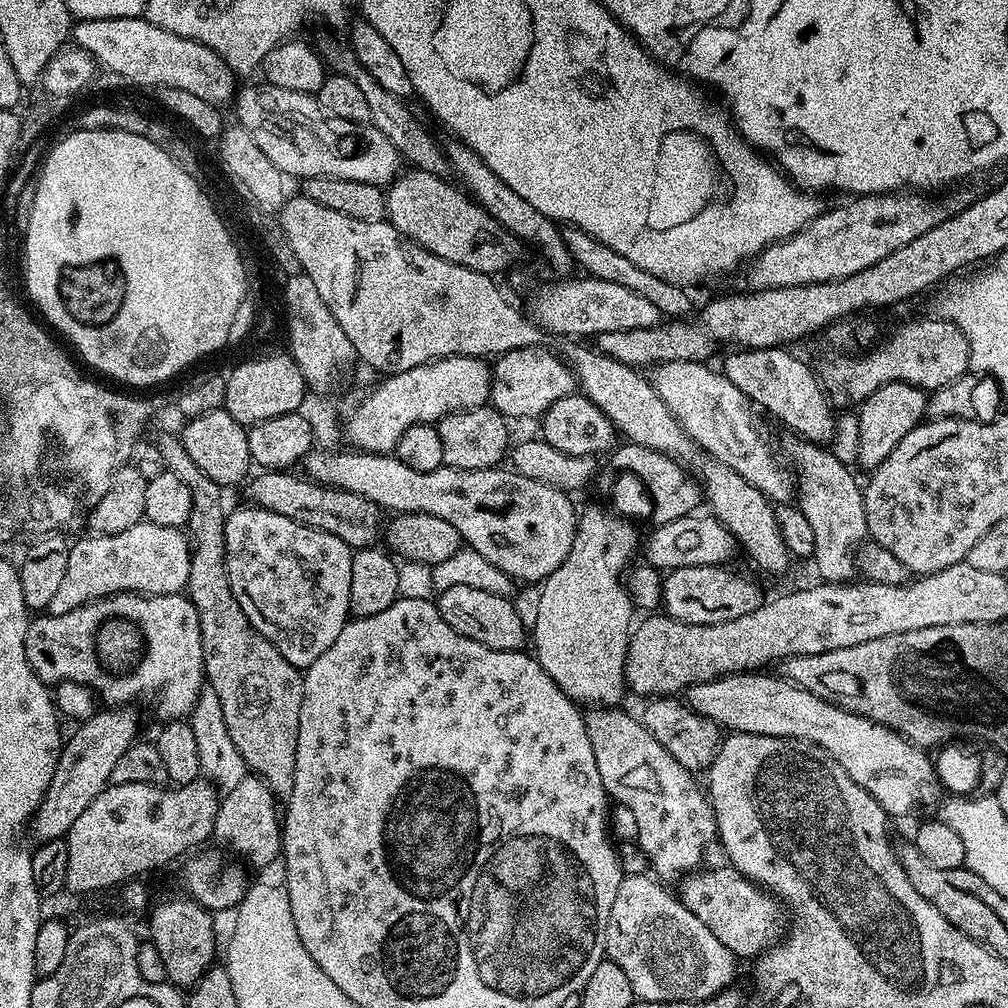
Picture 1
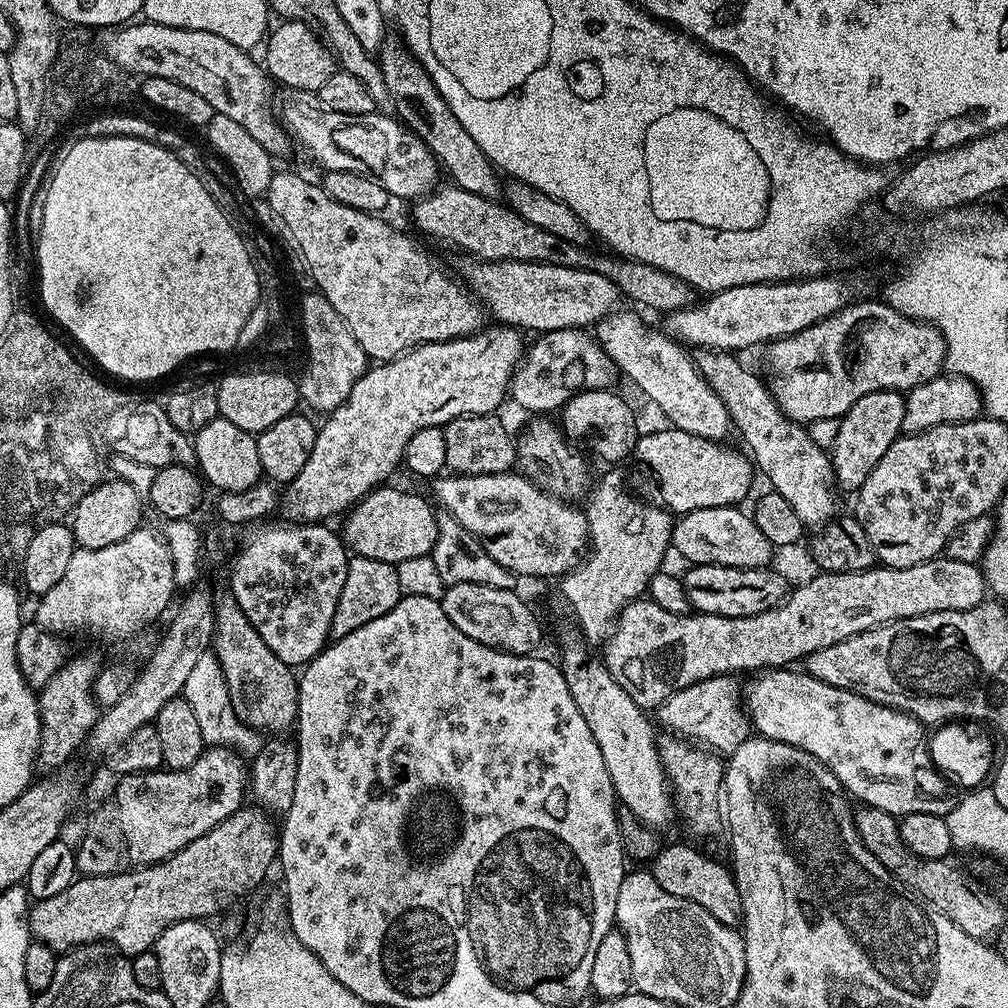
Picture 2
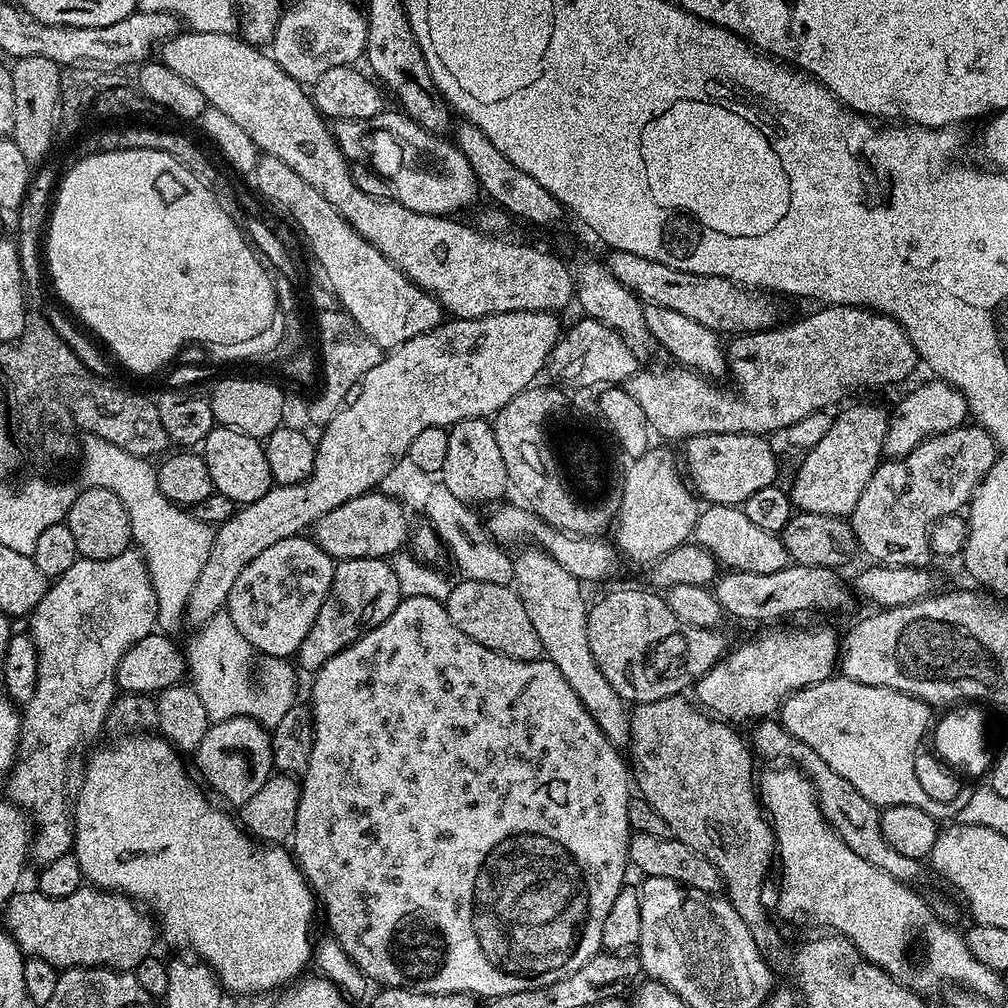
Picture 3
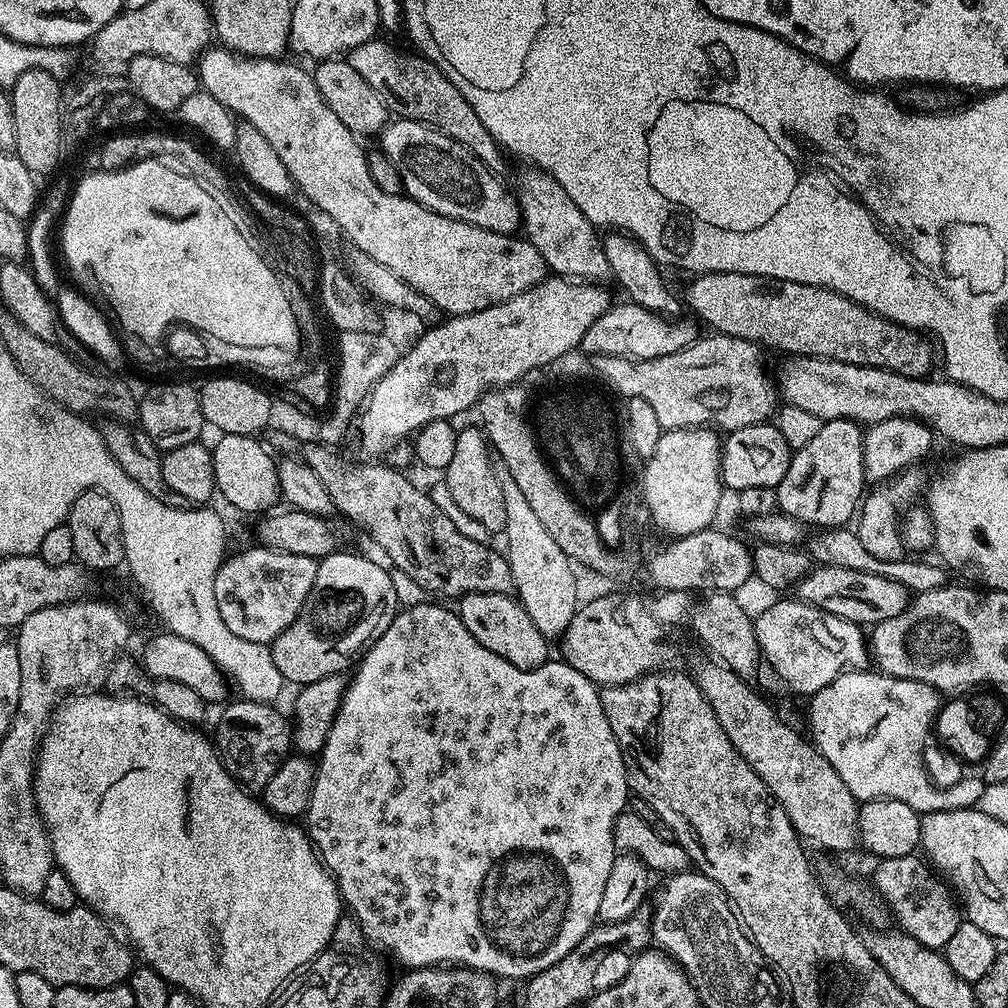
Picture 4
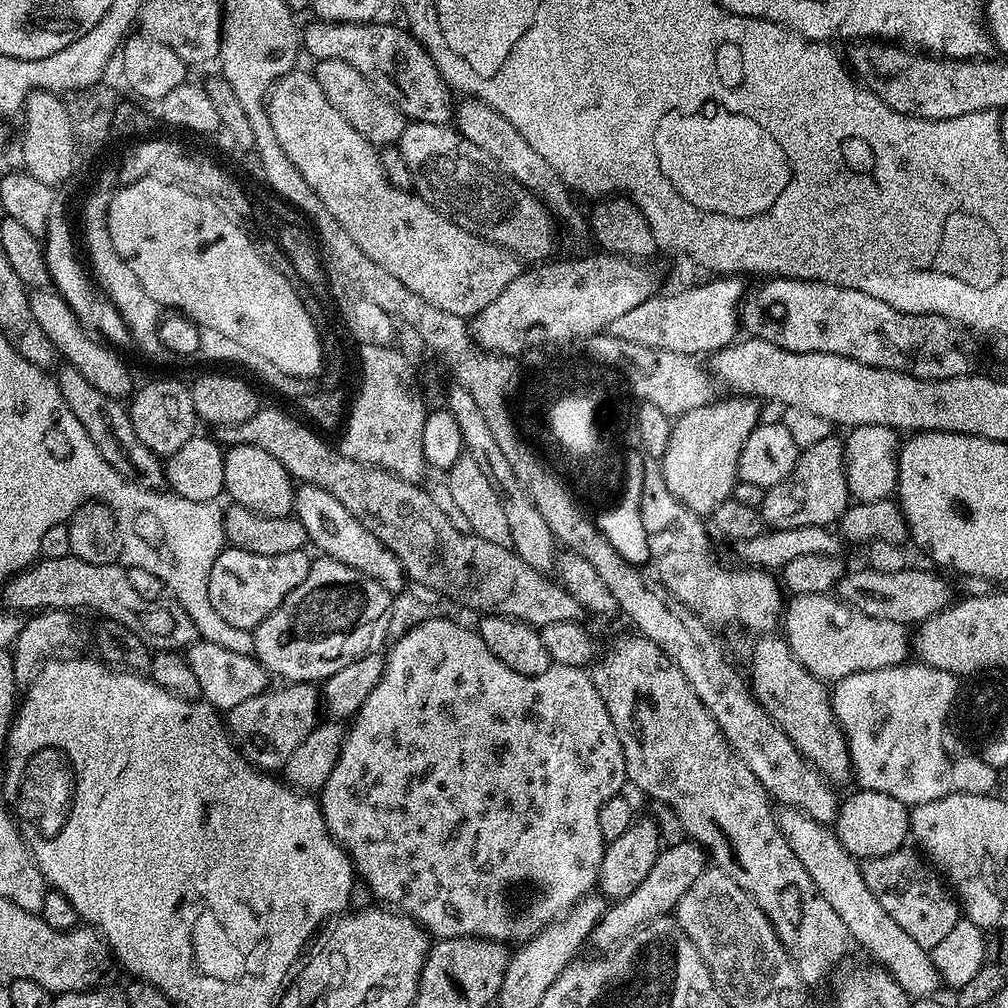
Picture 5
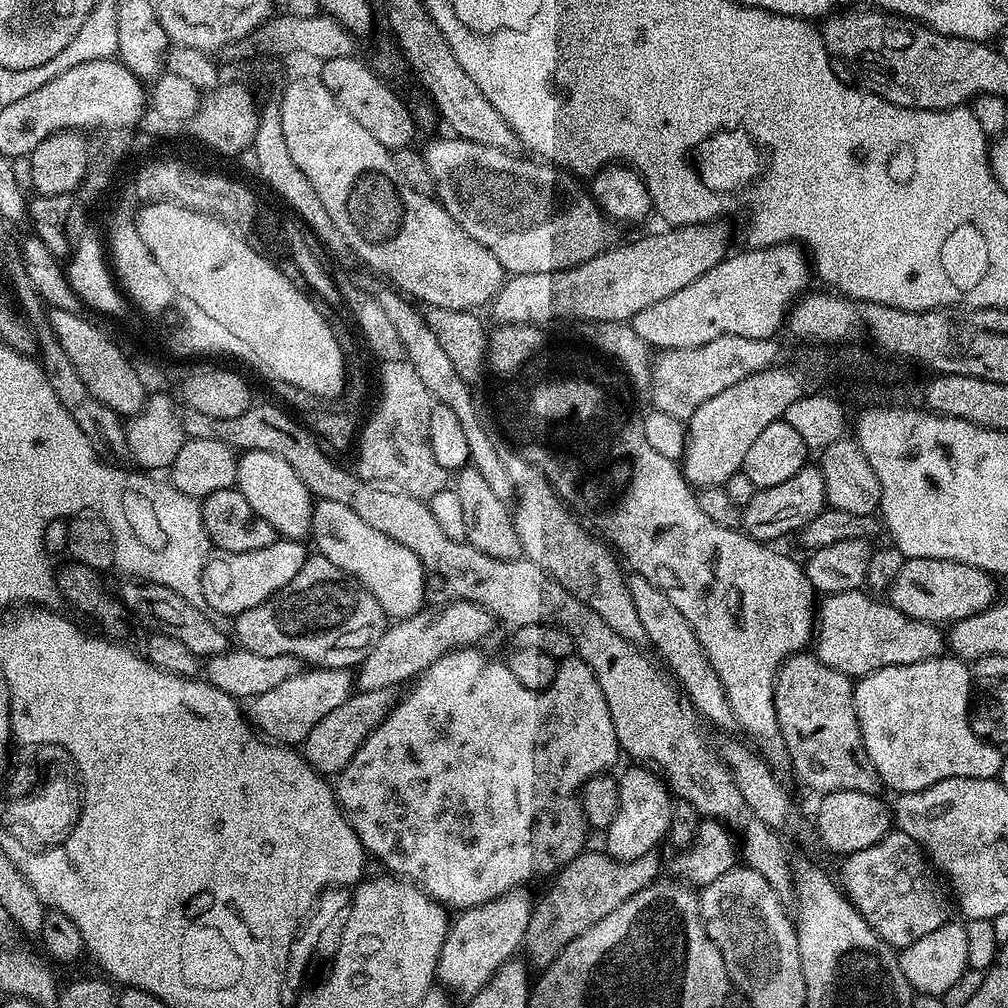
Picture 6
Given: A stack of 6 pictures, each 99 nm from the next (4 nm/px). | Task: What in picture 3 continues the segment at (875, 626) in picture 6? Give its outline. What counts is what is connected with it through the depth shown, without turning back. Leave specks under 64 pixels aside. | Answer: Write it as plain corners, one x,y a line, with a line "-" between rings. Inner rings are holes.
780,626
774,632
764,632
761,636
756,636
753,638
749,644
744,644
741,648
733,647
731,651
725,655
724,659
719,660
717,664
710,670
706,670
706,674
701,676
699,680
696,681
694,685
694,691
696,691
696,696
694,695
694,700
699,707
707,710
713,717
719,718
733,726
741,726
747,722
751,716
756,716
755,718
768,718
773,715
779,709
780,705
783,704
785,698
790,694
794,694
798,690
802,690
806,686
811,684
817,684
823,680
829,679
837,671
838,668
838,636
835,636
828,628
782,628

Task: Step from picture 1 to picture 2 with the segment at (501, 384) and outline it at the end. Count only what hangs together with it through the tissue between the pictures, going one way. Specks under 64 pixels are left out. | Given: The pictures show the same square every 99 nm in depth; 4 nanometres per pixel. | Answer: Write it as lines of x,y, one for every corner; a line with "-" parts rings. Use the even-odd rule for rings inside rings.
567,328
566,330
554,330
542,332
535,337
536,340
527,345
526,351
520,361
520,365
512,374
510,385
510,400
513,400
520,408
525,408
532,414
552,414
564,407
572,395
588,390
605,390
613,387
618,369
614,361
606,354
601,344
596,342
595,335
583,328

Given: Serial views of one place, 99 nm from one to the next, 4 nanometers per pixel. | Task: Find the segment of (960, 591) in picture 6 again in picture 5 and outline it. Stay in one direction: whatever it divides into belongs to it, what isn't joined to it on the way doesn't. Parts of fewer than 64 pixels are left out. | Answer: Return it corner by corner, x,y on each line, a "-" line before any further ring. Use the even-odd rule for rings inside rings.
861,566
857,572
845,571
842,579
836,583
834,592
845,604
870,618
882,618
886,622
912,626
938,614
953,603
953,585
949,581
947,584
939,576
941,573
936,572
927,572
924,568
912,568
912,566
905,566
897,572
876,572
870,567

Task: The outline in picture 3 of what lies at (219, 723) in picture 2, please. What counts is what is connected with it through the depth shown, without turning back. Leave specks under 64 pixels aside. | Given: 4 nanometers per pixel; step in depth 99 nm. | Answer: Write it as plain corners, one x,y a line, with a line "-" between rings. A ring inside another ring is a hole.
222,610
207,620
204,627
195,629
193,636
196,637
192,645
186,648
186,672
190,677
190,687
202,698
209,721
248,716
270,730
278,726
286,712
297,704
297,669
293,661
279,656
264,656
256,668
255,680
252,677
252,663
258,659
257,653
250,642
238,634
238,626
234,626
227,611

